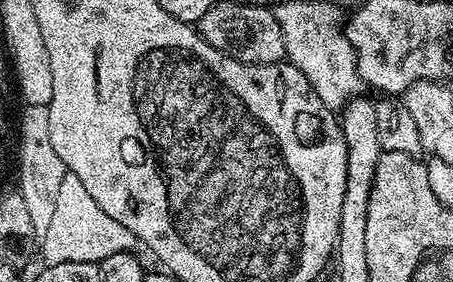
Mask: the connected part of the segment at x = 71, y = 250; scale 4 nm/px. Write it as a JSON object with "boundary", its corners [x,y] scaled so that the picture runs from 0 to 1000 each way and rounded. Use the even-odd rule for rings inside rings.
{"boundary":[[[148,613],[135,642],[106,823],[88,848],[95,933],[121,943],[143,929],[210,929],[238,908],[283,901],[307,869],[307,851],[265,780],[247,780],[203,695],[194,695],[194,667],[177,642],[177,624]]]}

